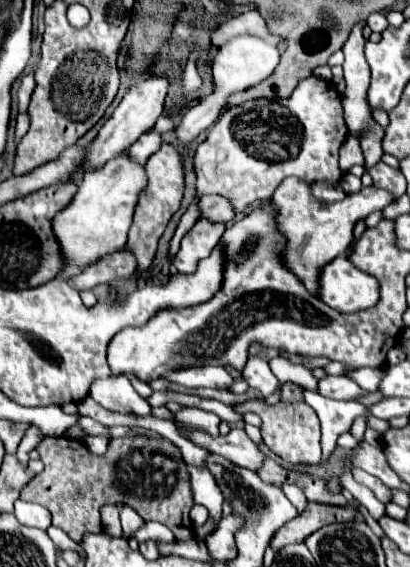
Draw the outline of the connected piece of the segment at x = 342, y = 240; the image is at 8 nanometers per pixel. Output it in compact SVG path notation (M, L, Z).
M287 177L273 193L271 201L275 209L275 223L277 231L285 239L281 249L281 261L283 265L299 277L299 281L305 285L305 289L311 295L319 295L319 277L327 263L331 263L335 257L345 255L349 243L353 241L353 227L359 219L365 219L373 211L385 209L391 203L391 193L377 187L363 187L359 193L347 195L343 201L337 203L317 203L311 197L311 191L307 183L295 177Z

